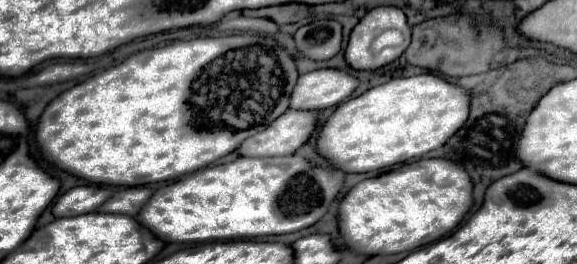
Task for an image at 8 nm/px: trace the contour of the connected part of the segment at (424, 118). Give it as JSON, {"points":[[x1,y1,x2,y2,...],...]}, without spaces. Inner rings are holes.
{"points":[[420,74,412,78,396,78,376,88,370,88,362,96,342,102,318,132,316,152,324,156,330,164,338,164,338,168,342,168,342,172,346,174,374,172,380,168,408,162,430,150,440,148,454,132,458,132,458,128,462,128,466,116,468,116,468,92,460,86,446,82,442,76]]}

